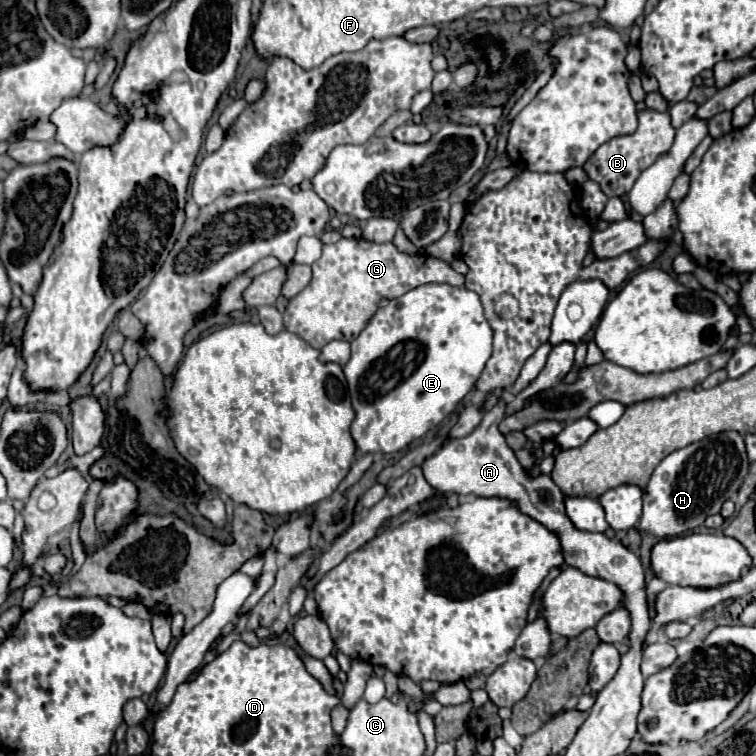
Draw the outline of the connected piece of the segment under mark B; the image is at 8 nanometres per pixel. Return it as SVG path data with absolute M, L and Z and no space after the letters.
M642 110L638 112L638 130L630 136L618 136L612 138L610 142L602 144L594 156L586 162L584 172L590 176L590 180L598 182L602 192L612 198L612 196L624 196L630 192L634 182L638 180L638 174L646 170L646 166L652 166L658 156L666 154L672 146L676 130L670 124L670 114L668 112L656 112L656 110Z

